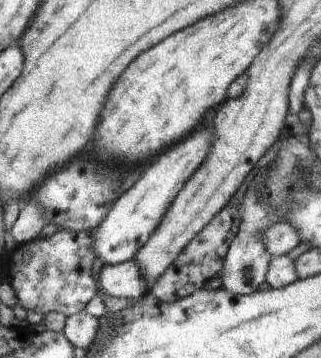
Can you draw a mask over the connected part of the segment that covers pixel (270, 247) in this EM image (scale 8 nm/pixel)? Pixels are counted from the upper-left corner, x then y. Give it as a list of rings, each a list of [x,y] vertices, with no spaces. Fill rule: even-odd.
[[[290,222],[272,224],[259,236],[263,239],[265,250],[272,257],[285,256],[303,242],[299,229]]]

